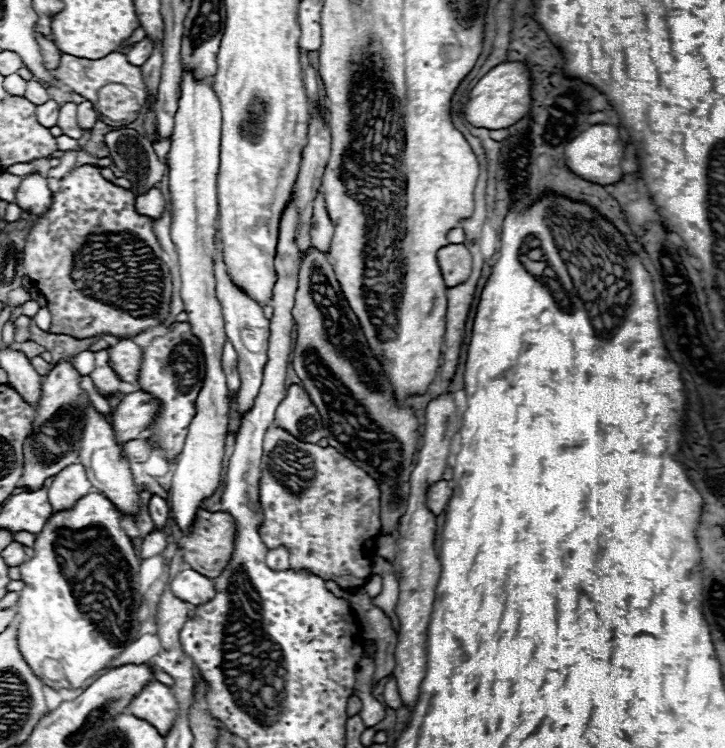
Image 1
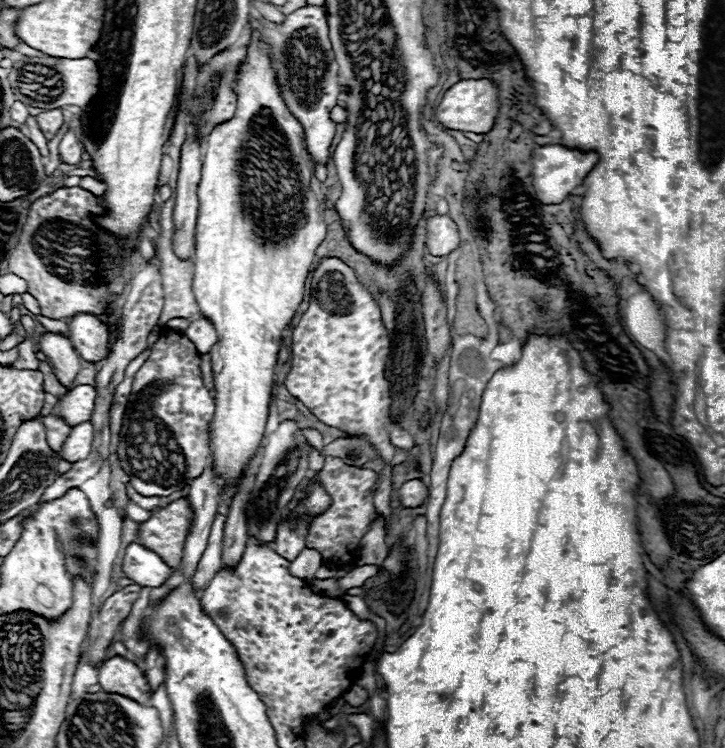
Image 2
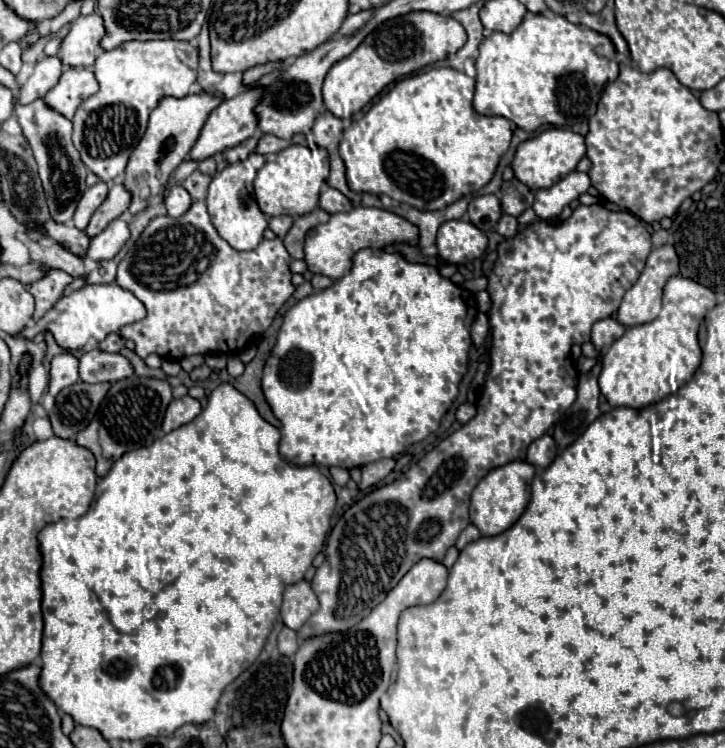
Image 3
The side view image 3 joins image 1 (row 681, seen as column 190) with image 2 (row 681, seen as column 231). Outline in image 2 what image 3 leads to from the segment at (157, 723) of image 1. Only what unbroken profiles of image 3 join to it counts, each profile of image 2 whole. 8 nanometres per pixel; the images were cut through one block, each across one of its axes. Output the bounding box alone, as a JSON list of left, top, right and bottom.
[98,656,150,706]

